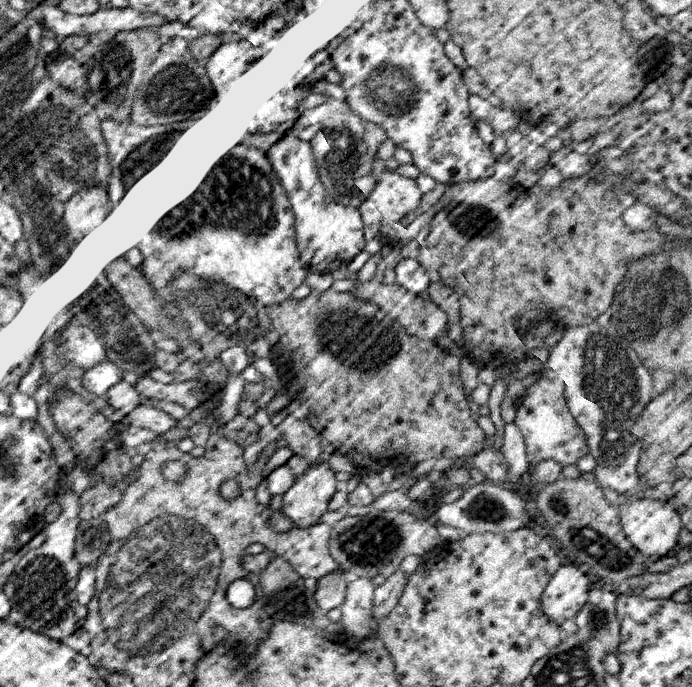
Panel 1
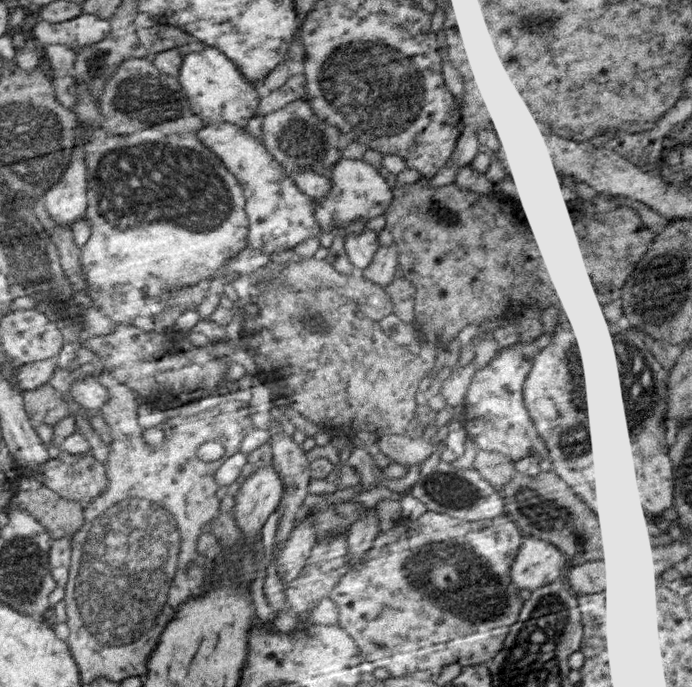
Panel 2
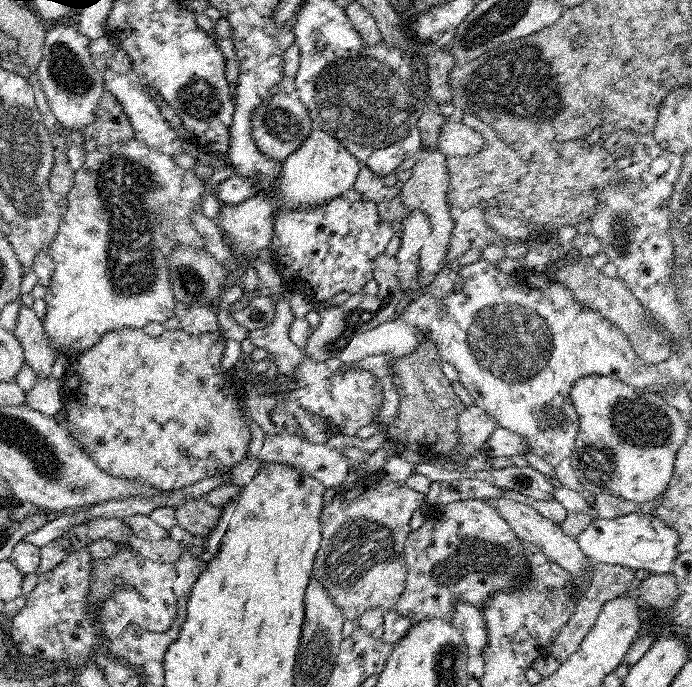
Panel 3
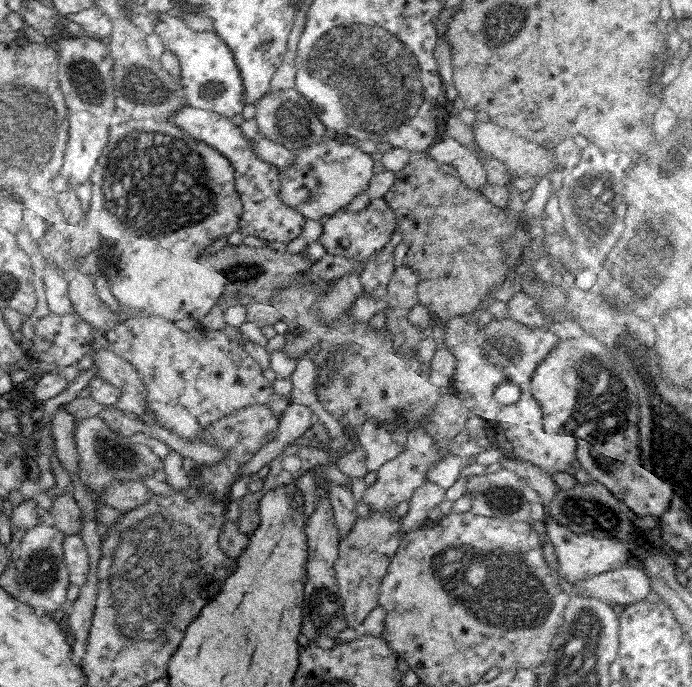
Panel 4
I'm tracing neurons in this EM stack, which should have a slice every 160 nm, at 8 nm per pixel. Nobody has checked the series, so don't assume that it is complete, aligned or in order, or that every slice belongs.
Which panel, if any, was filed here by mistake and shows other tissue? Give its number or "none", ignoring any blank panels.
none

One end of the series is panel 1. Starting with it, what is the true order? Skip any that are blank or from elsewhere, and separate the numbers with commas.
1, 2, 4, 3

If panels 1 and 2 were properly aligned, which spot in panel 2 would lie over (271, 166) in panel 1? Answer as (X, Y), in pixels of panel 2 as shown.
(224, 148)

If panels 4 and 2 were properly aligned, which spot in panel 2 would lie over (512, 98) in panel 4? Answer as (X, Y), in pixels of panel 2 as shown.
(549, 99)

